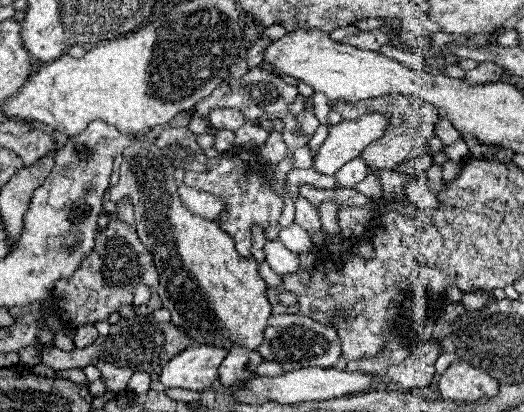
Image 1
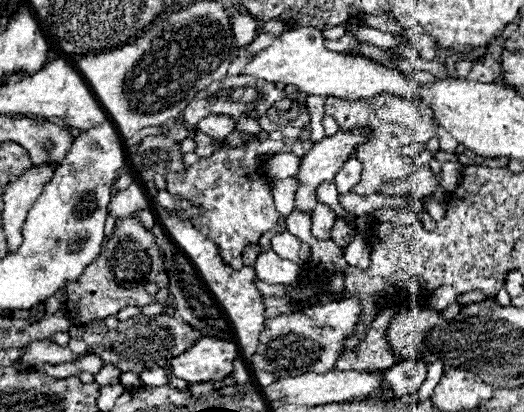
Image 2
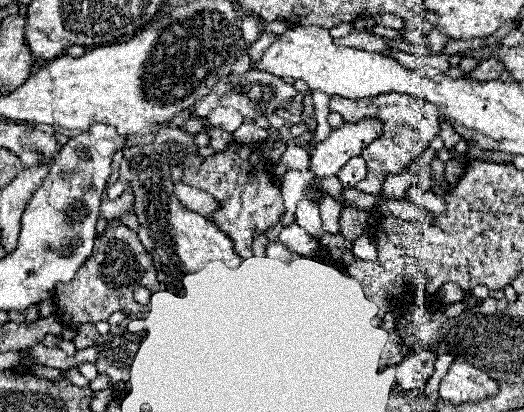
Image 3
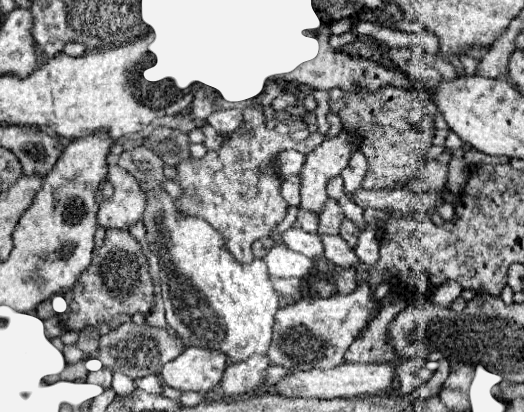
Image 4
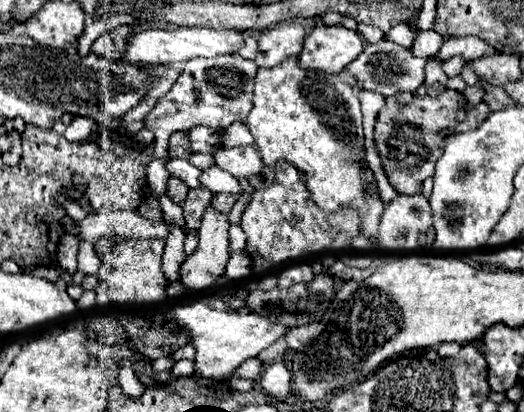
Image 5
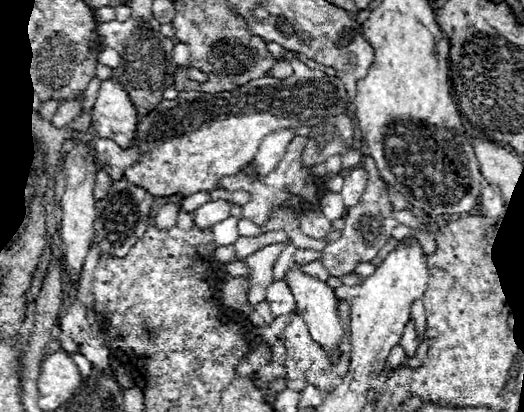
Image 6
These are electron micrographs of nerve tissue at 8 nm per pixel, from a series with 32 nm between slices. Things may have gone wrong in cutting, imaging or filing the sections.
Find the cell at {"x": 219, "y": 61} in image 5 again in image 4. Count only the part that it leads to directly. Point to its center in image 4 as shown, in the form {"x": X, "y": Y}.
{"x": 315, "y": 333}

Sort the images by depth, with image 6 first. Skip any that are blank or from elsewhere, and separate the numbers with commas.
6, 1, 3, 2, 4, 5

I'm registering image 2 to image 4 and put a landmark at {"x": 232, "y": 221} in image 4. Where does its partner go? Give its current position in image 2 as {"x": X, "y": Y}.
{"x": 222, "y": 228}

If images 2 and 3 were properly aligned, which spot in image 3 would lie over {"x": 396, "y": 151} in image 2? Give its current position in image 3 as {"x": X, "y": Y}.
{"x": 401, "y": 148}

